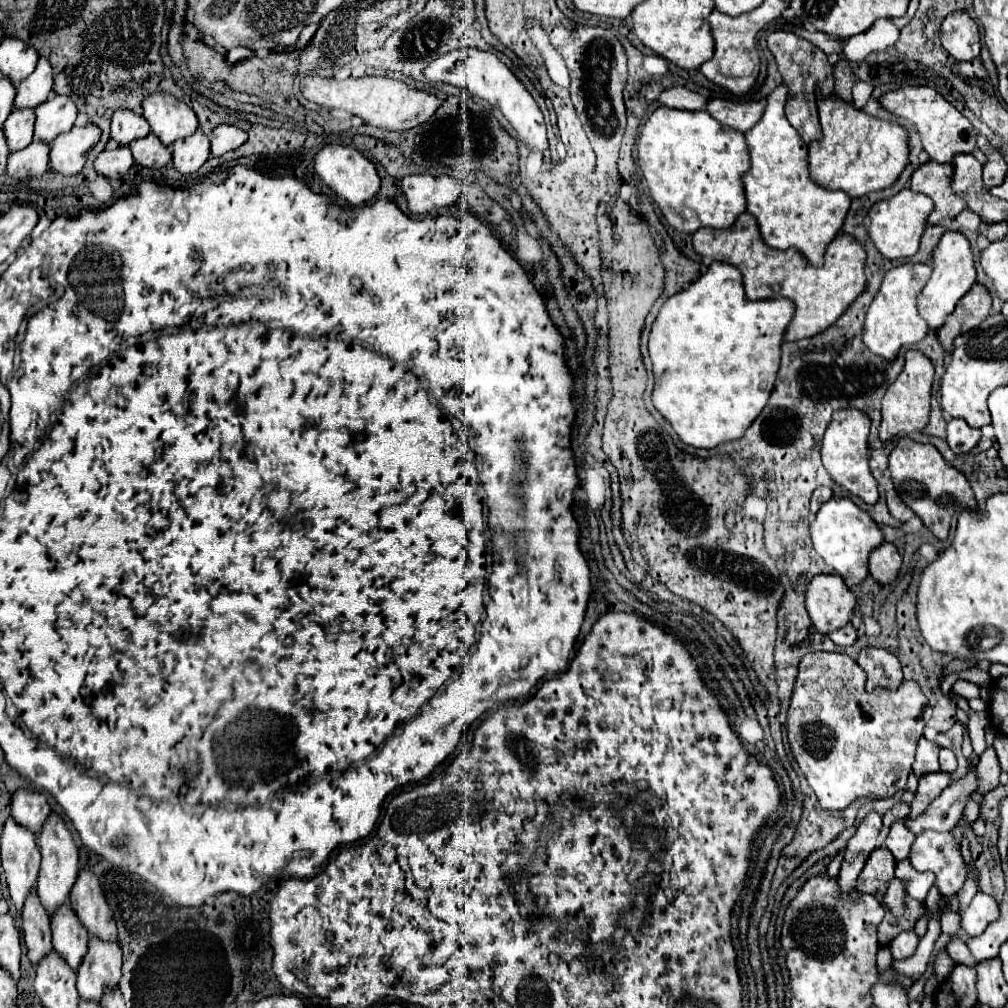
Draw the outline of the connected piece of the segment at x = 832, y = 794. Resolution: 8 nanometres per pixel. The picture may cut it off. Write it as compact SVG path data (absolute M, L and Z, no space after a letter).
M813 652L799 664L799 676L785 726L789 732L791 754L825 810L845 810L857 798L889 798L903 790L915 762L917 742L931 718L931 706L917 682L903 680L899 690L877 688L867 692L865 680L865 672L847 654Z

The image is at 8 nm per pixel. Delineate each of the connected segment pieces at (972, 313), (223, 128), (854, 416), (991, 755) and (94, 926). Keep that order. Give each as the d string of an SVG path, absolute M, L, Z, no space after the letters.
M975 284L969 290L969 294L965 294L955 306L955 310L947 316L947 322L943 322L943 326L937 330L939 342L947 352L951 352L953 340L959 334L979 326L989 314L991 314L991 294L985 286Z
M219 124L209 134L211 140L211 154L221 156L225 152L231 152L247 142L247 132L243 128L237 128L233 124Z
M837 410L833 414L831 424L825 430L823 444L821 444L821 458L823 458L825 470L835 480L835 484L863 498L867 504L875 504L879 500L879 488L877 488L877 480L873 478L869 470L869 462L867 462L869 424L871 420L861 410Z
M987 748L981 754L979 766L977 766L977 774L979 774L979 780L981 780L981 786L979 786L981 794L991 792L999 784L1001 768L999 768L999 760L997 760L997 754L995 754L993 748Z
M89 870L79 872L79 878L75 880L75 886L71 888L69 894L69 902L91 936L117 942L113 912L105 900L99 878L93 872Z

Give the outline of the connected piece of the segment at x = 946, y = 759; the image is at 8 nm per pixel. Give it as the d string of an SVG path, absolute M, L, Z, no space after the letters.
M941 748L941 752L939 752L939 762L941 762L941 770L943 770L943 772L955 772L955 768L957 768L957 758L955 758L955 754L953 754L951 750L947 750L947 748Z

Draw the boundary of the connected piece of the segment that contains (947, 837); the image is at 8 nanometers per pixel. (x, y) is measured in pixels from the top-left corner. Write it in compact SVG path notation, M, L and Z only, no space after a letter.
M927 830L923 834L917 836L913 848L911 848L911 856L909 856L909 862L915 870L931 870L935 874L935 886L939 888L939 894L943 898L949 898L953 894L957 894L965 880L967 880L967 866L961 858L961 852L959 852L959 842L955 840L955 836L951 832L933 832L933 830Z

